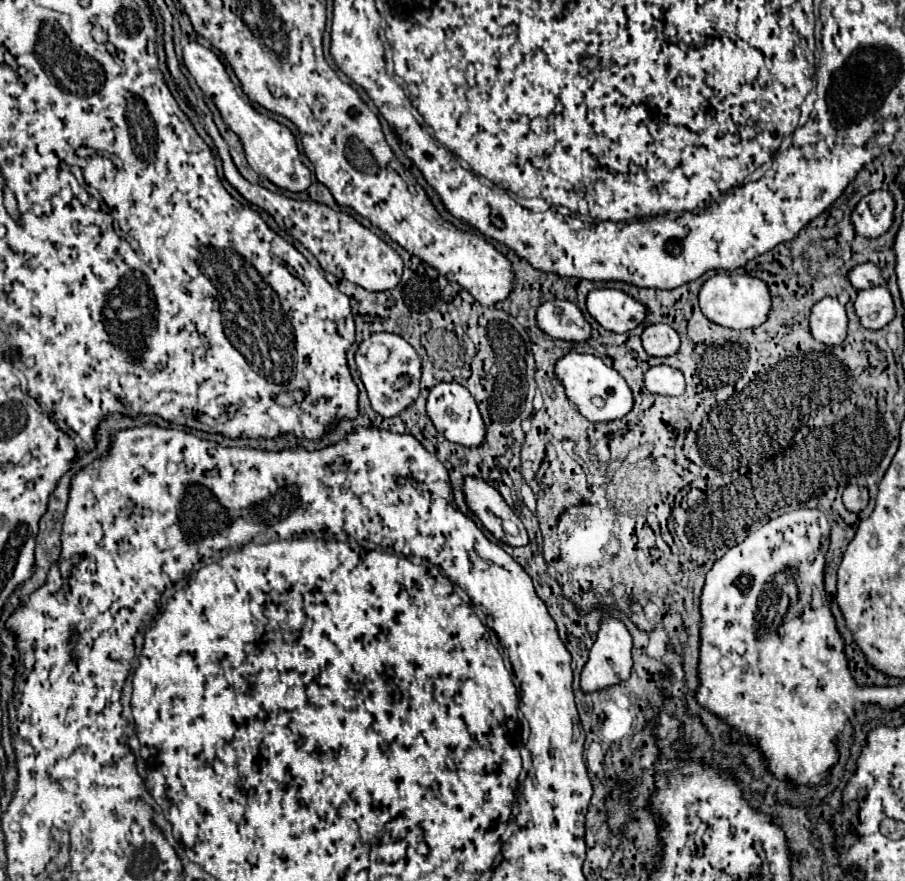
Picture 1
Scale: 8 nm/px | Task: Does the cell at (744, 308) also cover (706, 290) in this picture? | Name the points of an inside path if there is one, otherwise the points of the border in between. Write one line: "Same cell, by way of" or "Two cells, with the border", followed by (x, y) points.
Same cell, by way of (726, 295)

